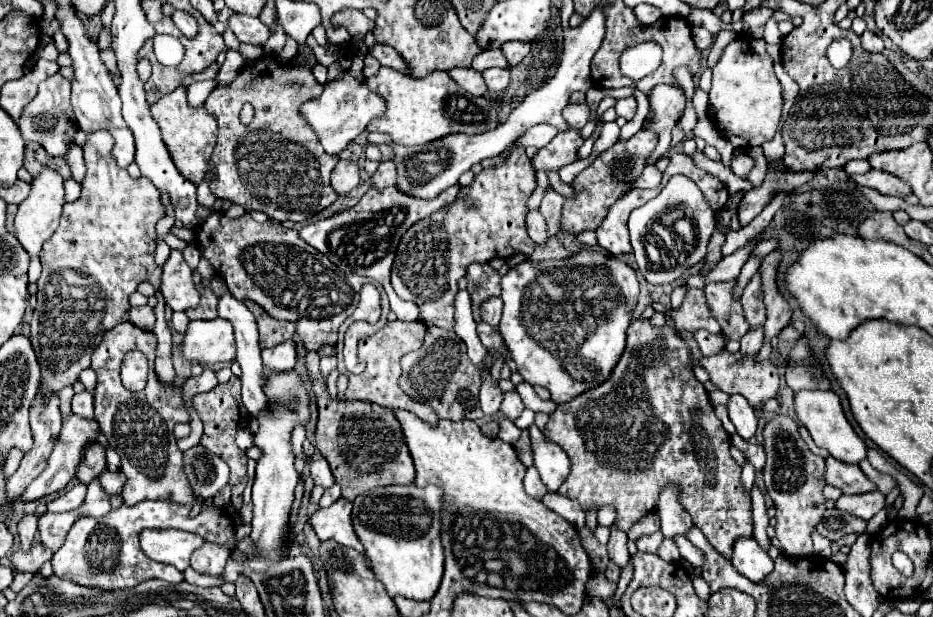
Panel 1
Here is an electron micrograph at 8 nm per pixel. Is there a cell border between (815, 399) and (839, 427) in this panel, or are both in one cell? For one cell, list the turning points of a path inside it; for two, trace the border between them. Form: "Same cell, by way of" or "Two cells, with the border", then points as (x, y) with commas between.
Same cell, by way of (839, 425)

